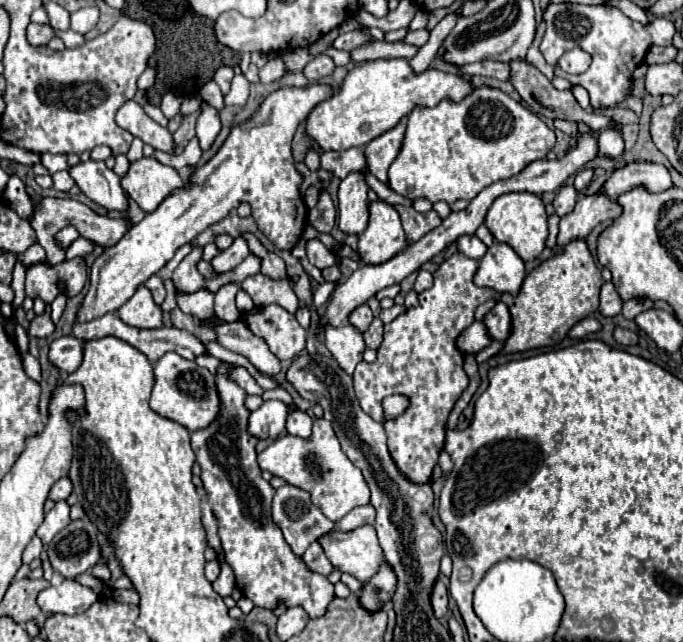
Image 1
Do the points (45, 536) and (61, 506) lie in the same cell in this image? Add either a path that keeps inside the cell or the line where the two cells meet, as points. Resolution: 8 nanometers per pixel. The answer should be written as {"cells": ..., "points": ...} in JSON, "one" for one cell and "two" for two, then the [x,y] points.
{"cells":"one","points":[[54,522]]}

